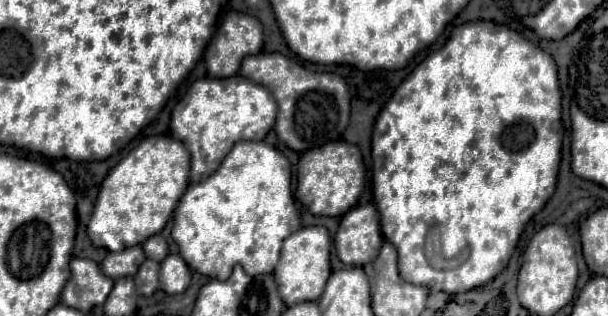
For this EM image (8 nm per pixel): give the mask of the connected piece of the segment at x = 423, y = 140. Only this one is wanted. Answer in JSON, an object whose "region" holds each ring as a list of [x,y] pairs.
{"region":[[[471,21],[453,29],[447,43],[425,57],[413,73],[395,89],[389,103],[381,109],[373,137],[371,137],[371,157],[373,157],[373,199],[381,215],[381,231],[387,241],[391,241],[399,253],[399,273],[405,281],[423,285],[431,291],[461,293],[485,285],[495,279],[509,263],[509,257],[519,241],[525,223],[547,203],[555,191],[559,161],[561,161],[561,93],[557,81],[557,67],[549,53],[529,43],[525,37],[515,33],[505,25],[493,21]]]}

